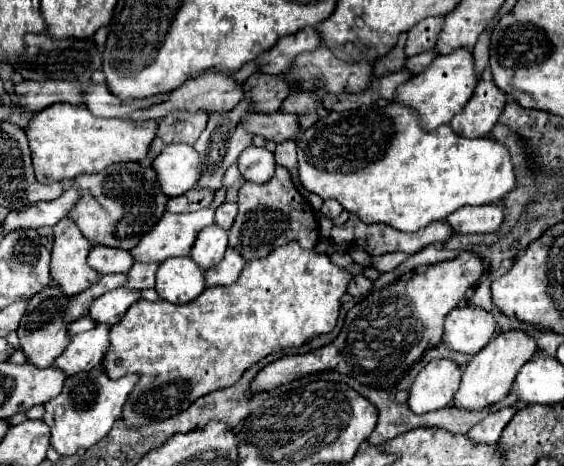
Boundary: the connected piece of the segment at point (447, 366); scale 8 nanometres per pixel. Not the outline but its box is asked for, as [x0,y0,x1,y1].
[409,359,461,413]

